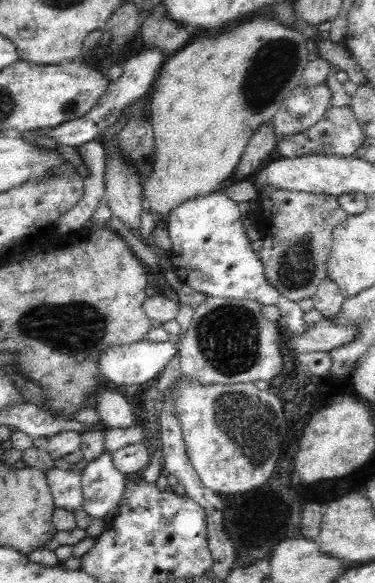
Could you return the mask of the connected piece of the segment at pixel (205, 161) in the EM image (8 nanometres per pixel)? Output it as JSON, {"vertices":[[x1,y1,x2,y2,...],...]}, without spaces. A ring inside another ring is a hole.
{"vertices":[[256,16,250,18,246,22,240,22,238,26,234,26,232,30,222,30,218,32,207,33,208,36,196,36,181,48,178,52,167,57,166,62,161,66,157,78,153,82,152,89,148,93,149,98,149,119,154,129,154,146,155,154,153,155,154,166,152,172,149,173,148,179,143,184,143,194,145,197,145,210,150,212,158,222,158,225,164,226,168,222,168,216,172,214,172,209,180,206,189,199,197,198,202,194,214,194,222,192,221,183,231,179,232,173,236,170,238,162,244,154,246,145,252,135,265,122,270,121,274,113,279,109,281,102,300,85,300,78,304,72,304,68,310,60,308,60,308,38,299,30,284,26,280,22,270,22,270,16]]}

